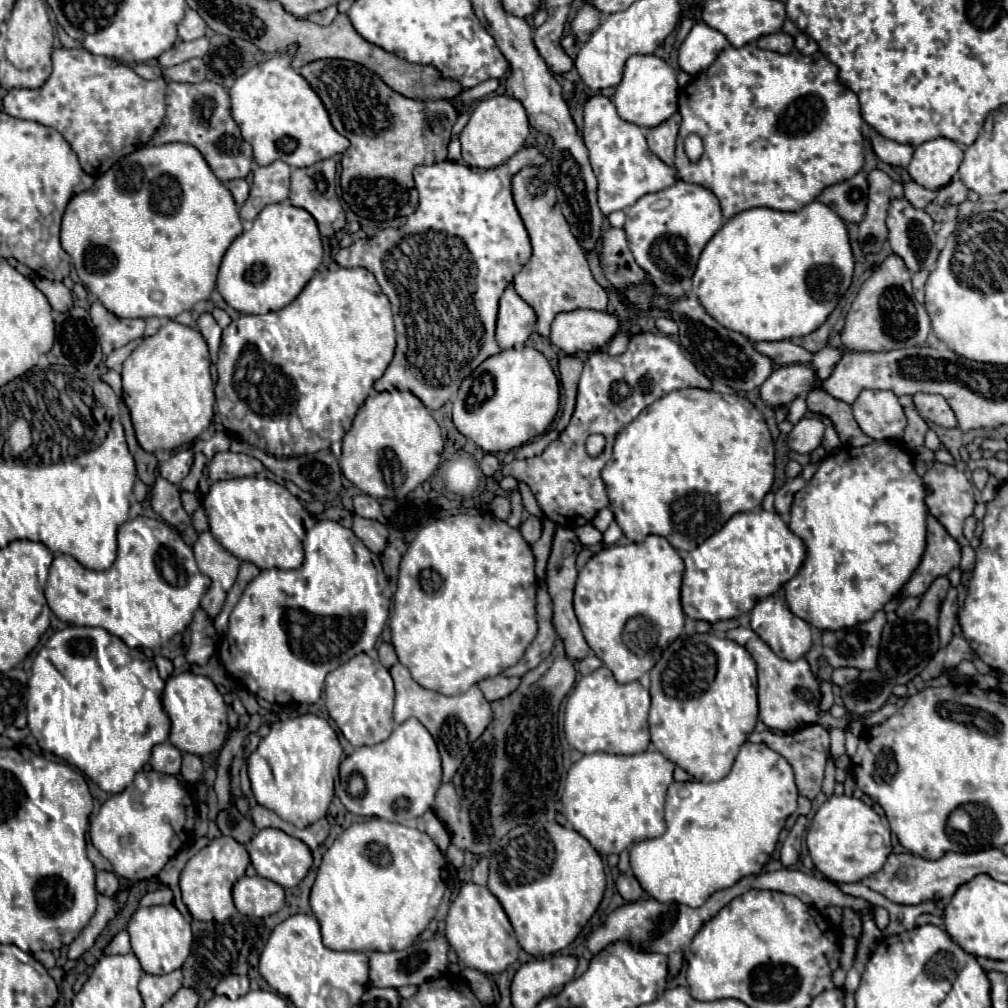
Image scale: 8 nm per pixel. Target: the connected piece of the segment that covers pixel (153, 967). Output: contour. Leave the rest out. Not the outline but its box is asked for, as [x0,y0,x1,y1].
[127,905,193,975]

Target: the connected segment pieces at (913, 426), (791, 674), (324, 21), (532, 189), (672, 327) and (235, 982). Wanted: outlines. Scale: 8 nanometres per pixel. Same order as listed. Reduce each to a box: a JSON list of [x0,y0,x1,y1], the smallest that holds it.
[[899,397,927,449],[727,627,821,733],[307,5,337,25],[513,167,607,339],[655,317,679,335],[215,974,250,999]]

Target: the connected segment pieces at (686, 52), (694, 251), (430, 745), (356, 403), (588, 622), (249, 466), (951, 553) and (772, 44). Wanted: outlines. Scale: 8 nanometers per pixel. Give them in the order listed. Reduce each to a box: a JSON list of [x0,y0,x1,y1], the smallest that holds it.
[[679,23,729,75],[623,181,723,283],[337,719,441,823],[215,265,395,457],[575,535,685,683],[207,451,265,481],[903,513,961,597],[757,31,793,53]]

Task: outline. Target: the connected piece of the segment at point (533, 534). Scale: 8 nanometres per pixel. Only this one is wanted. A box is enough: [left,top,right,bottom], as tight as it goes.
[519,515,543,543]

